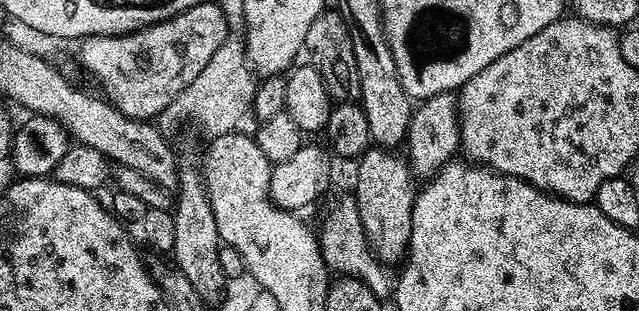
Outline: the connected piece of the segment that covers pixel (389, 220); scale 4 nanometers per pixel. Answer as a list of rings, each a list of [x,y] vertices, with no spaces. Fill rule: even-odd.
[[[369,147],[359,158],[356,169],[356,206],[362,215],[362,227],[373,253],[385,266],[403,262],[410,243],[412,205],[418,192],[414,174],[403,156],[395,157],[388,147]],[[413,181],[413,182],[412,182]],[[396,261],[396,262],[395,262]]]

